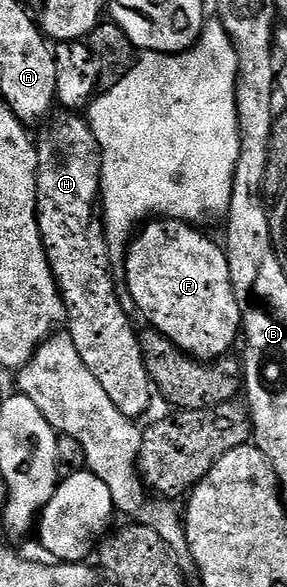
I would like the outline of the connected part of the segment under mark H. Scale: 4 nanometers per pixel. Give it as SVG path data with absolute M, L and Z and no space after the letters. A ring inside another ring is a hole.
M70 114L63 124L54 124L42 136L42 141L37 141L38 149L38 229L42 235L42 245L46 248L46 257L50 263L50 269L54 275L54 283L57 291L60 293L61 303L66 306L66 315L68 317L68 335L72 338L72 342L76 346L76 350L80 354L80 358L84 362L84 366L88 366L88 370L92 370L92 374L96 378L96 382L100 382L100 386L104 386L104 390L108 393L108 398L112 398L112 402L120 410L120 414L124 414L129 420L137 421L138 416L142 416L150 408L150 399L155 399L156 392L150 382L150 375L144 366L144 354L142 353L142 342L139 333L134 333L134 324L126 317L126 312L122 309L122 304L118 301L118 292L114 289L114 280L110 277L110 272L106 267L110 264L112 253L106 247L106 233L104 231L103 221L94 213L94 203L97 202L98 196L100 200L100 153L98 151L98 143L94 137L94 131L91 130L89 123L85 119L82 120L81 115Z

